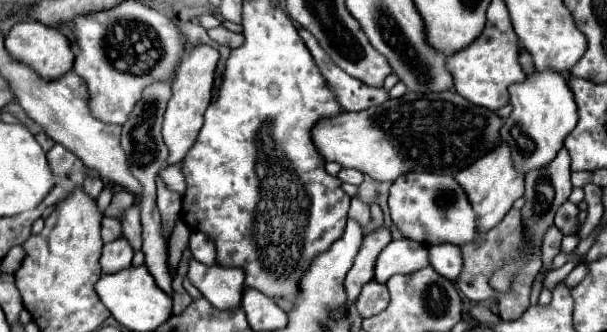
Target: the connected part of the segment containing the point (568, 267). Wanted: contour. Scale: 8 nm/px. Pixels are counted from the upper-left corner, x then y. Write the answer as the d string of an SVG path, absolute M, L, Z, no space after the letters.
M569 260L569 262L564 264L562 267L556 270L550 270L545 277L543 286L552 291L559 282L563 281L567 277L575 266L577 266L577 260Z

